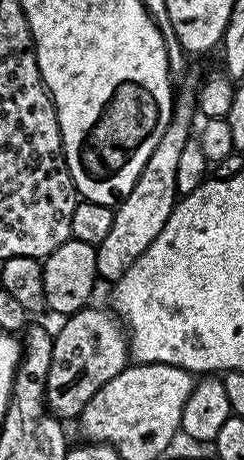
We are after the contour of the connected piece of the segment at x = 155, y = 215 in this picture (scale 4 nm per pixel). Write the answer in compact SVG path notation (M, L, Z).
M195 83L185 84L180 91L178 88L171 120L161 141L157 141L157 149L149 153L149 161L145 161L141 177L137 177L133 189L129 189L126 197L119 200L115 207L113 226L110 227L105 241L101 241L95 248L95 270L100 280L120 279L125 269L129 269L129 265L133 265L133 261L137 261L137 257L141 257L141 253L145 253L145 249L153 245L153 237L157 237L157 233L165 229L165 221L169 221L169 213L177 202L177 164L181 149L185 149L185 145L193 139L191 122L197 118L196 92Z

